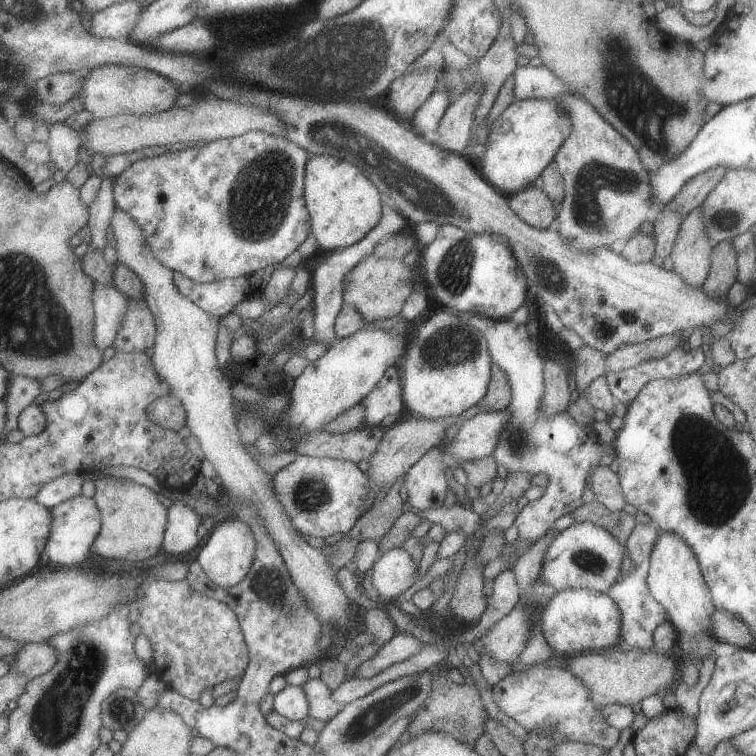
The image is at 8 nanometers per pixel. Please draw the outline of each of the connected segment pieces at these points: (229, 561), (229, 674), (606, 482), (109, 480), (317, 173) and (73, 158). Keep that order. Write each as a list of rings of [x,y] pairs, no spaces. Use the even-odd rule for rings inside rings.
[[[241,518],[227,519],[223,524],[216,524],[208,541],[199,552],[199,562],[208,577],[222,587],[232,587],[248,576],[252,569],[258,542],[255,540],[253,528]]]
[[[146,579],[138,594],[142,599],[137,624],[152,640],[160,677],[169,688],[197,701],[203,690],[235,676],[243,678],[250,665],[248,639],[238,614],[228,604],[193,591],[189,579]]]
[[[599,465],[592,473],[588,498],[602,504],[607,510],[618,511],[626,503],[619,477],[611,468]]]
[[[99,476],[95,480],[93,496],[102,512],[103,526],[95,541],[95,553],[103,558],[138,561],[153,558],[164,548],[164,536],[168,525],[168,508],[159,501],[151,488],[130,479]]]
[[[312,155],[306,166],[306,203],[312,215],[312,234],[323,250],[342,251],[363,240],[384,216],[381,191],[366,172],[331,155]]]
[[[66,122],[56,123],[50,128],[48,144],[52,151],[52,162],[57,166],[60,177],[71,172],[84,157],[78,132]]]

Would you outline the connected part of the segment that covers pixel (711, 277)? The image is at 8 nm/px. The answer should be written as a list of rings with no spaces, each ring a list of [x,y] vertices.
[[[730,240],[713,244],[710,254],[710,269],[701,284],[703,290],[712,295],[725,297],[727,290],[735,282],[736,276],[735,254]]]

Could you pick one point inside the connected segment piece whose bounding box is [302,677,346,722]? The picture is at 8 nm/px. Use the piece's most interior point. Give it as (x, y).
(323, 707)

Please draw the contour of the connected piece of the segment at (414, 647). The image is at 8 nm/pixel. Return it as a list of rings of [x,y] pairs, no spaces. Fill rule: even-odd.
[[[397,632],[397,634],[385,644],[372,657],[363,661],[349,679],[372,679],[380,672],[400,663],[406,658],[417,654],[423,648],[424,643],[419,642],[411,634]]]

